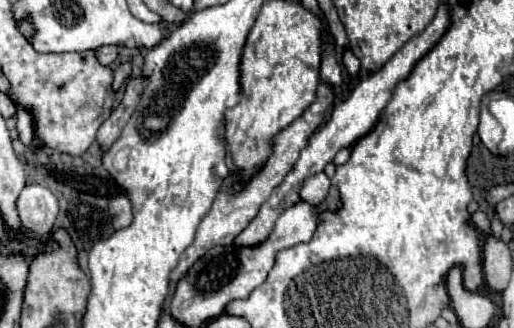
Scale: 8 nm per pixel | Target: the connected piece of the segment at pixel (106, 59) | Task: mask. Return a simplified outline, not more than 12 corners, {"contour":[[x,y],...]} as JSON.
{"contour":[[107,45],[95,50],[102,65],[110,65],[118,57],[116,46]]}

